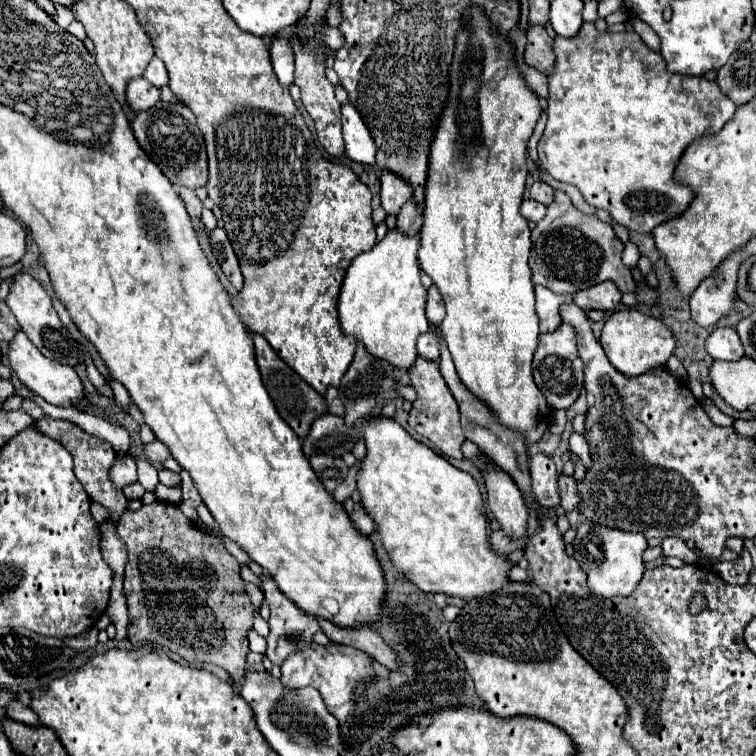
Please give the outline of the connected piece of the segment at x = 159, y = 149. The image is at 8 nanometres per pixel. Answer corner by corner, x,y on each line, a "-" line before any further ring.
159,102
153,108
139,112
131,124
133,134
145,154
161,168
161,172
175,186
201,188
207,184
207,152
201,130
197,128
195,116
187,106

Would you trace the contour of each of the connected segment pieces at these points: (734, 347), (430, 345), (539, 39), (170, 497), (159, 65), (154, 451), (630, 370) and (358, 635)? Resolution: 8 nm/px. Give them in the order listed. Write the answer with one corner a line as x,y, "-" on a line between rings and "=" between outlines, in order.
715,328
705,346
715,360
739,360
745,356
741,338
733,328
=
427,330
425,334
419,336
417,340
417,352
419,356
439,362
439,336
435,330
=
533,26
527,30
525,64
537,68
545,76
549,72
553,72
553,64
555,64
553,38
547,34
547,30
543,26
=
181,485
177,488
168,488
167,491
156,491
156,497
163,502
179,505
182,498
=
153,58
153,60
151,60
151,64
149,64
149,66
147,66
147,70
145,70
145,78
147,78
153,86
157,86
157,88
165,86
165,84
169,82
165,64
163,64
159,58
=
153,440
153,442
149,442
149,444
143,444
143,454
145,454
145,458
149,458
151,462
163,462
165,458
171,456
171,454
169,454
169,448
167,448
163,442
159,442
159,440
=
635,308
615,310
609,320
603,324
601,346
609,358
609,362
623,372
625,376
639,376
651,368
663,366
675,350
675,338
671,330
657,318
643,314
=
319,620
319,624
329,640
363,650
369,656
373,656
379,664
387,666
389,670
399,670
399,656
381,640
381,636
375,630
365,628
365,626
363,628
341,628
327,620

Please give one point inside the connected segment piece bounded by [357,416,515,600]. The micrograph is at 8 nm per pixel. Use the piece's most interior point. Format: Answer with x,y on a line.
430,515

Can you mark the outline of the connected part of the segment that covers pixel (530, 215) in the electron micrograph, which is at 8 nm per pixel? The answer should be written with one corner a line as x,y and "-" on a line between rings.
525,200
521,204
521,214
531,220
531,222
539,222
547,212
547,206
541,204
541,202
535,202
535,200

